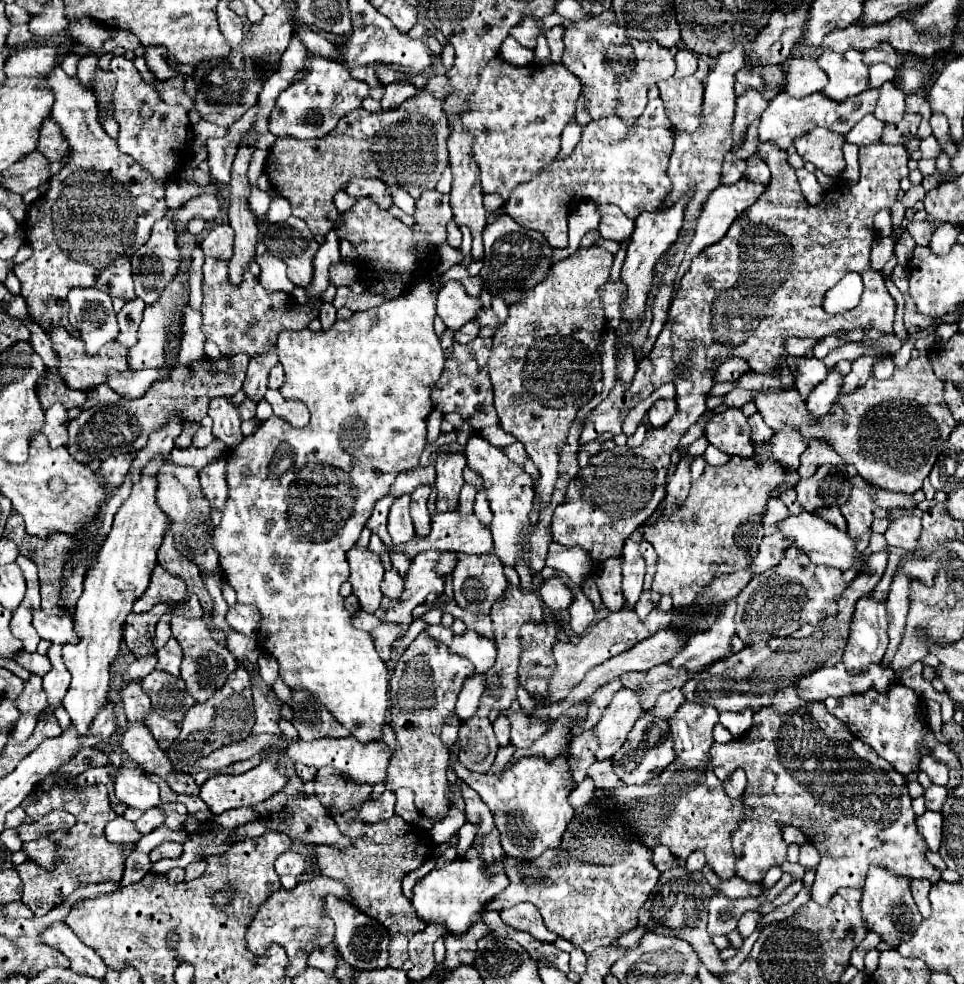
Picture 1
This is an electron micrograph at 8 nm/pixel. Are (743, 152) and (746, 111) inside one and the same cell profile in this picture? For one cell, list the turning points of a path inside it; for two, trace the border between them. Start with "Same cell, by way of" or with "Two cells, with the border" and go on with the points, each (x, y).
Two cells, with the border (733, 149), (739, 148), (745, 142), (746, 134), (749, 130), (749, 127), (752, 126), (754, 122), (758, 122)

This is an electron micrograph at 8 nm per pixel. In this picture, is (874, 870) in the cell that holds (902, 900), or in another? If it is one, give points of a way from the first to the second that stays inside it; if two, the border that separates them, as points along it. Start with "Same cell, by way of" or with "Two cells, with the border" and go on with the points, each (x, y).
Same cell, by way of (886, 888)

